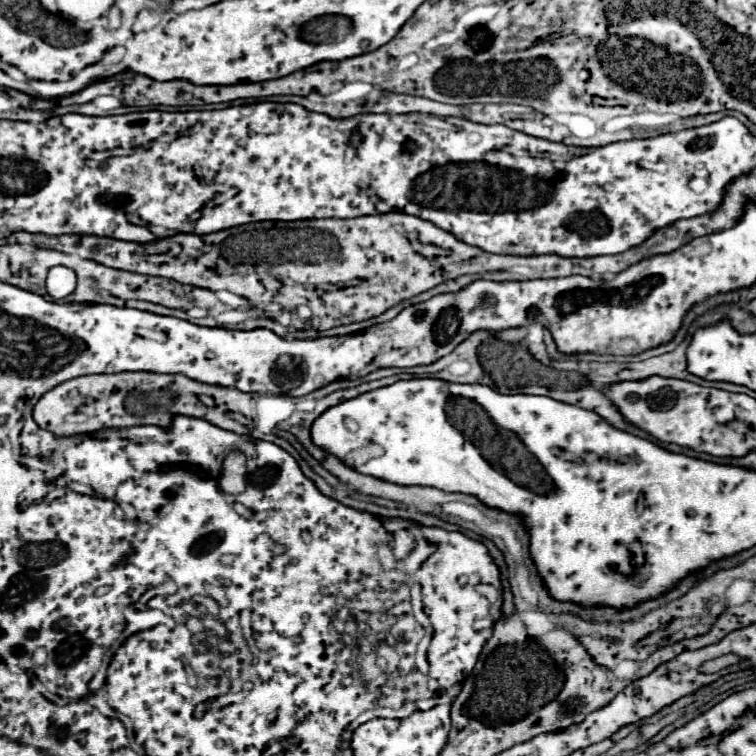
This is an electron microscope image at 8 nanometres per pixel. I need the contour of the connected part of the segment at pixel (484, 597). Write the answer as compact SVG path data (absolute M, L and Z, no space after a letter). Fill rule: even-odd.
M422 527L422 532L429 543L437 545L437 551L416 572L425 611L435 627L427 659L457 659L457 665L475 667L483 645L493 635L491 627L501 617L499 567L481 541L441 527Z

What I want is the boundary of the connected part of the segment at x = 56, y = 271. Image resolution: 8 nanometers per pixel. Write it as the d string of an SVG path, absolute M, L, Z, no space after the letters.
M53 267L47 275L47 293L53 299L63 299L75 289L75 273L67 267Z

